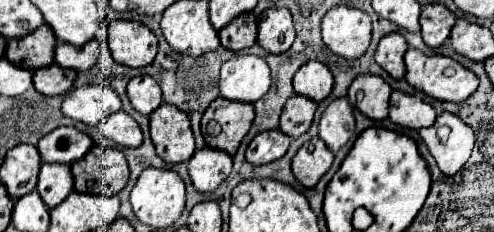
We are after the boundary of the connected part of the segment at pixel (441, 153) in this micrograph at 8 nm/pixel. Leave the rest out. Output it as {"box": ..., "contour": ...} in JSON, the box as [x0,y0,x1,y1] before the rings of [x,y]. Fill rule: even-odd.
{"box":[419,111,475,175],"contour":[[[443,111],[441,115],[437,115],[435,125],[419,129],[419,135],[445,175],[455,175],[467,163],[475,143],[473,129],[463,119],[459,119],[449,111]],[[439,125],[447,125],[451,129],[447,141],[439,139],[437,135]]]}

